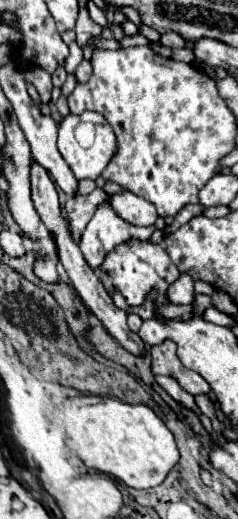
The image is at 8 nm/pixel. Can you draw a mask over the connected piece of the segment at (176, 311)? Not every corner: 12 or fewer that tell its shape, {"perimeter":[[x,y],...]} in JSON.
{"perimeter":[[170,305],[156,310],[170,319],[190,319],[192,305]]}

